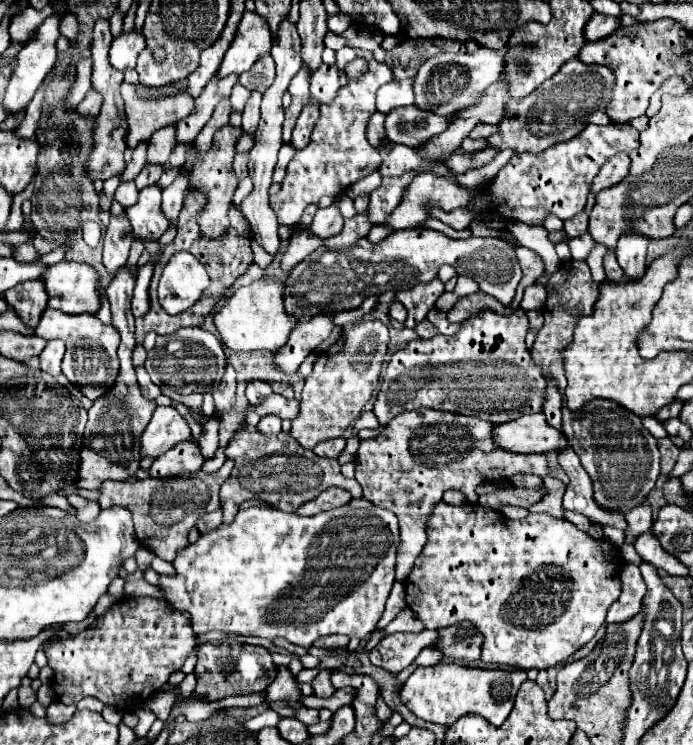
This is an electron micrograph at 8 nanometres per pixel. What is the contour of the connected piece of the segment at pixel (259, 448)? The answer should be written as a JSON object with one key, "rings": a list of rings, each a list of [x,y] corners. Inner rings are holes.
{"rings":[[[251,427],[237,429],[233,439],[229,441],[225,455],[235,461],[235,467],[231,477],[221,485],[221,507],[225,511],[223,523],[229,525],[237,513],[237,505],[243,503],[245,499],[253,499],[255,495],[257,499],[263,499],[271,507],[289,511],[289,513],[297,511],[307,501],[305,493],[299,493],[307,489],[325,491],[327,487],[340,487],[349,491],[352,498],[363,496],[362,488],[355,478],[345,478],[341,475],[341,465],[337,459],[323,459],[315,455],[313,451],[305,451],[297,445],[297,441],[289,439],[289,435],[281,435],[281,441],[279,443],[273,441],[273,445],[269,445],[269,441],[273,439],[261,437],[257,445],[251,443]],[[277,445],[281,453],[275,453]],[[251,489],[257,489],[257,491],[251,491]]]}

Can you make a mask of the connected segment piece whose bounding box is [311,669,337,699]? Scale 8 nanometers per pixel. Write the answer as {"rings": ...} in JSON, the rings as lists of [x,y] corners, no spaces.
{"rings":[[[323,669],[323,671],[319,671],[319,675],[313,679],[313,691],[315,691],[315,695],[317,697],[333,697],[333,693],[337,691],[333,685],[331,685],[331,679],[329,679],[329,669]]]}

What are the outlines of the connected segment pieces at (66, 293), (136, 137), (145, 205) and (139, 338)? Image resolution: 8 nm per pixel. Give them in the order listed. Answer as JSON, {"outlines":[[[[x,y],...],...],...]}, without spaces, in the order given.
{"outlines":[[[[59,261],[51,265],[41,277],[45,277],[45,289],[49,295],[47,305],[63,313],[97,313],[103,303],[99,293],[99,275],[87,263]]],[[[123,81],[121,95],[125,101],[125,113],[129,121],[129,147],[137,145],[137,141],[149,139],[157,129],[185,119],[195,109],[195,99],[189,91],[179,91],[177,95],[159,101],[143,101],[137,97],[133,85]]],[[[147,185],[141,189],[139,201],[127,207],[127,215],[135,237],[159,239],[169,227],[169,221],[161,211],[161,187]]],[[[155,271],[153,273],[153,279],[151,279],[151,287],[149,287],[151,311],[143,319],[137,319],[137,327],[135,327],[135,341],[137,343],[143,343],[143,337],[147,333],[151,333],[151,331],[155,331],[157,335],[165,335],[165,333],[169,335],[169,333],[177,331],[181,327],[201,327],[191,317],[183,317],[183,313],[169,315],[169,313],[165,313],[165,309],[161,309],[159,299],[157,299],[157,283],[159,283],[159,277],[161,277],[161,271]]]]}

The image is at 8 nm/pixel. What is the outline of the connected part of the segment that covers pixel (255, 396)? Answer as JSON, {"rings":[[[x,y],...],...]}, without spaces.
{"rings":[[[253,379],[247,383],[247,399],[251,405],[259,405],[267,395],[273,395],[273,389],[269,383],[265,381],[259,381],[259,379]]]}

